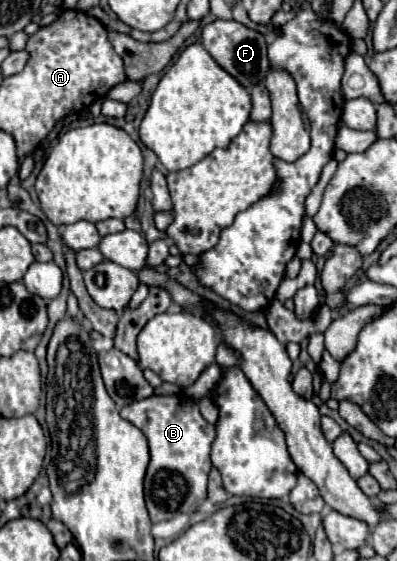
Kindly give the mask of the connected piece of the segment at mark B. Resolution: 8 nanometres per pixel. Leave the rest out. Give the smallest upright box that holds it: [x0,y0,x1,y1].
[120,395,214,523]

